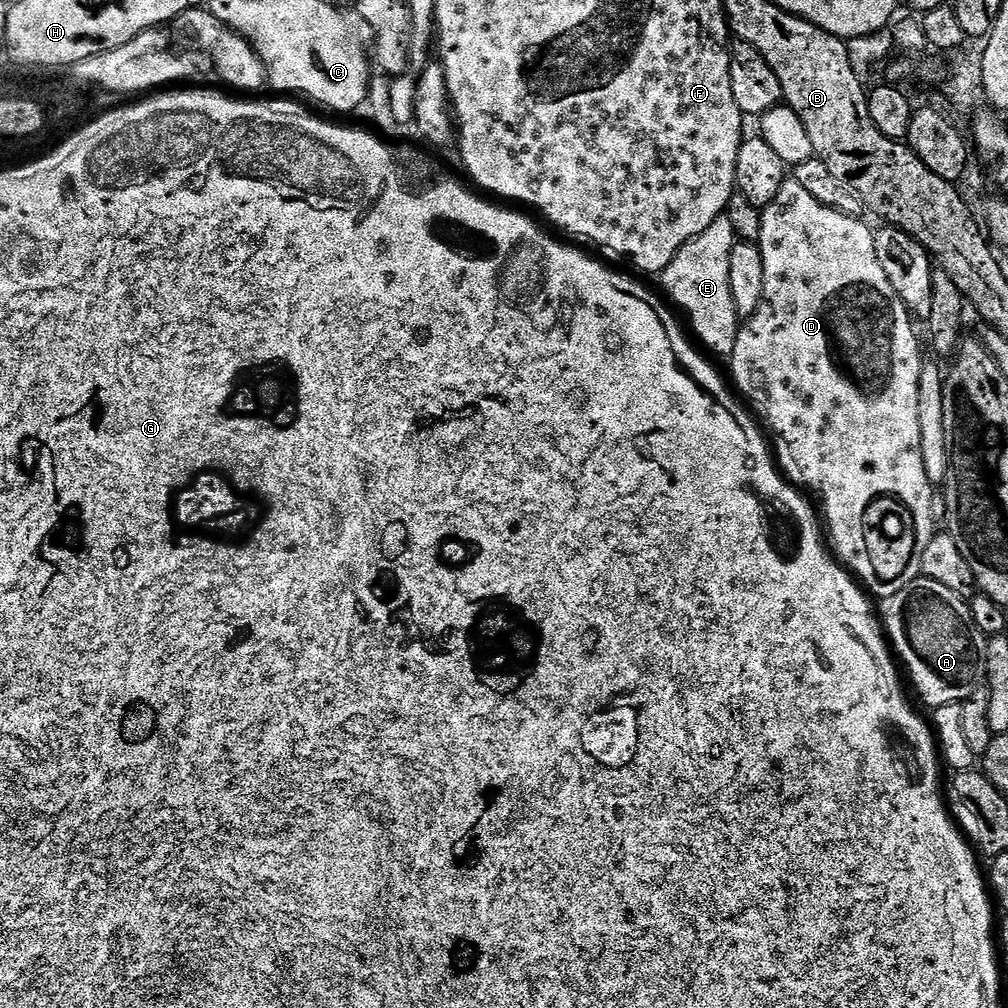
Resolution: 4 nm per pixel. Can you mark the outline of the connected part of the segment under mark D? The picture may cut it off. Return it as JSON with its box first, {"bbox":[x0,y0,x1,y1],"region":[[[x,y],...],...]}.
{"bbox":[730,178,934,598],"region":[[[795,178],[784,181],[782,190],[778,190],[778,198],[770,202],[770,206],[762,209],[762,234],[759,238],[762,250],[762,271],[766,273],[766,282],[762,282],[762,302],[758,302],[758,310],[747,317],[739,325],[734,350],[730,357],[732,363],[732,380],[736,383],[735,391],[745,396],[757,413],[764,412],[772,432],[780,441],[774,444],[775,451],[780,451],[778,460],[783,475],[793,485],[805,484],[812,492],[820,495],[824,503],[824,516],[828,519],[826,532],[832,535],[831,547],[860,575],[859,583],[873,597],[887,598],[893,596],[902,586],[920,575],[922,550],[926,550],[930,538],[934,535],[932,528],[932,492],[934,486],[926,478],[926,468],[922,466],[921,435],[918,434],[918,378],[920,377],[920,340],[912,329],[914,323],[907,306],[898,298],[894,286],[890,286],[890,278],[886,278],[886,270],[878,262],[878,254],[874,254],[874,232],[863,224],[863,219],[847,216],[844,212],[834,210],[818,198],[814,198],[804,187],[798,186]]]}

